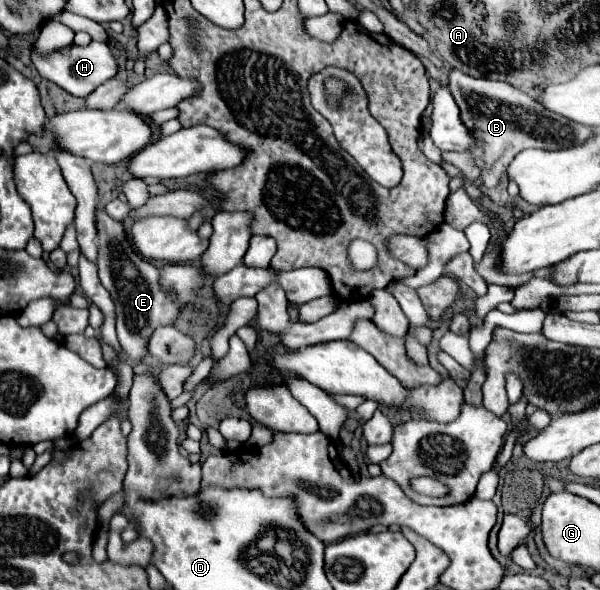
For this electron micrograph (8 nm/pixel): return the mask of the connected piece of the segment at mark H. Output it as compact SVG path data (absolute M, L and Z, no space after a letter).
M91 40L87 46L71 44L71 46L65 46L61 50L51 52L51 54L39 54L35 48L31 48L31 62L35 64L37 72L43 78L55 82L57 86L61 86L69 94L81 96L81 98L89 96L99 84L113 78L119 70L119 64L113 56L113 50L105 42L95 42L95 40Z

